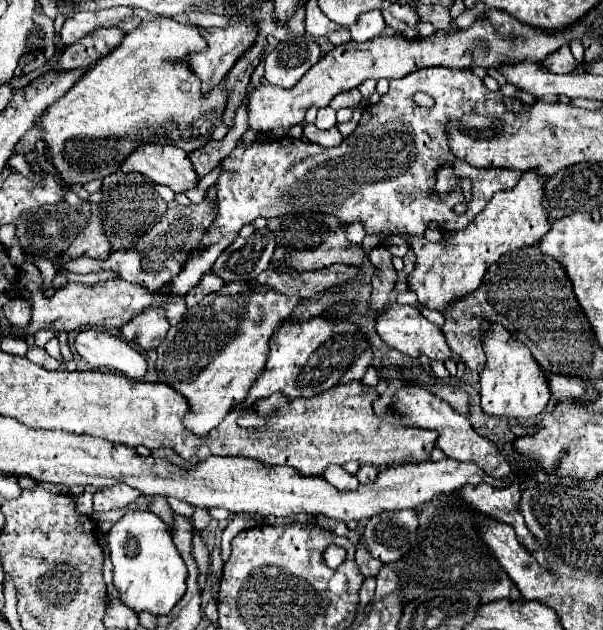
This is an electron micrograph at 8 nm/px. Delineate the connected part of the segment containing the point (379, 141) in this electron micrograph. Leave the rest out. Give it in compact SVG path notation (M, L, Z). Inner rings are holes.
M423 68L405 78L391 80L389 92L383 94L377 104L369 104L363 110L355 132L337 148L323 148L319 144L291 138L273 138L269 142L255 140L253 144L239 140L233 152L221 162L221 172L215 184L219 216L203 236L199 250L191 254L185 272L181 272L165 290L171 294L187 294L201 276L211 270L217 256L237 238L239 230L259 216L273 218L311 210L335 214L343 224L361 220L367 234L407 232L423 236L429 222L437 222L443 232L467 228L467 224L485 210L495 192L511 190L523 174L513 168L473 168L451 154L447 124L467 112L503 116L507 106L503 94L487 90L483 80L471 70ZM417 92L429 94L435 104L431 108L419 106L413 100ZM443 162L451 162L457 168L457 176L471 180L471 202L459 192L445 200L437 200L431 194L435 168ZM457 204L467 204L467 212L457 214Z

